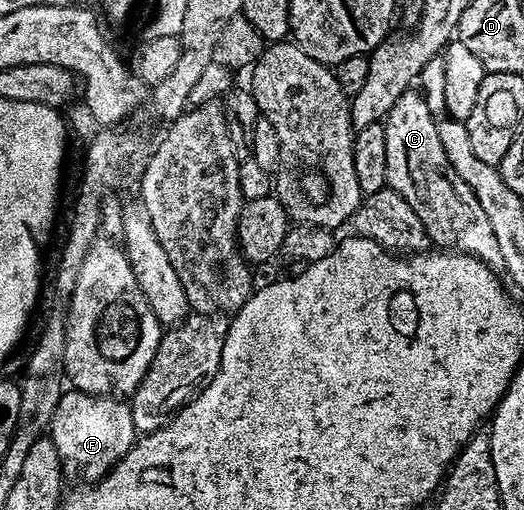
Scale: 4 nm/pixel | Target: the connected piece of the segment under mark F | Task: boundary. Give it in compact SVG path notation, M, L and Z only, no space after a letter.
M68 389L61 394L54 409L50 437L58 449L65 476L72 478L73 475L81 484L91 485L108 474L131 449L138 438L138 432L131 406L123 398Z

